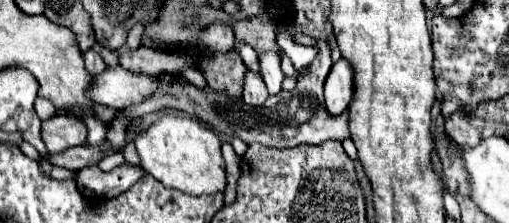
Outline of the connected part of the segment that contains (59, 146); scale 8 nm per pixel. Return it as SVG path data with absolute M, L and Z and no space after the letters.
M57 113L55 117L43 121L41 135L43 135L43 141L49 149L49 153L61 153L69 147L85 143L87 125L75 115Z

